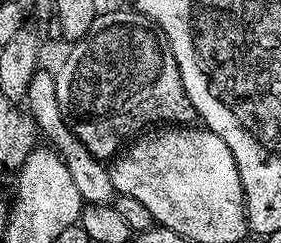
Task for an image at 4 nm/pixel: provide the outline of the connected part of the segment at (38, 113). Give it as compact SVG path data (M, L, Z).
M39 68L35 71L34 76L28 87L28 92L25 97L25 104L28 104L27 112L32 120L36 123L38 131L48 139L46 141L56 150L62 160L67 164L67 170L71 174L71 180L75 183L75 188L79 190L79 194L84 203L107 203L111 204L115 198L115 191L113 188L113 182L110 179L110 174L106 165L97 158L94 158L90 154L89 150L83 143L78 141L76 135L72 132L72 127L68 124L66 117L61 111L61 106L58 102L57 82L56 77L52 71L47 72L44 68Z

